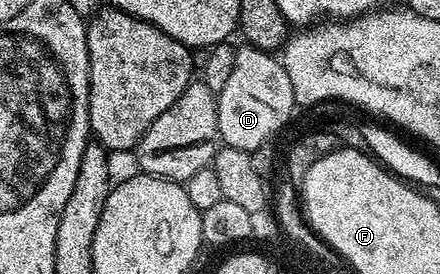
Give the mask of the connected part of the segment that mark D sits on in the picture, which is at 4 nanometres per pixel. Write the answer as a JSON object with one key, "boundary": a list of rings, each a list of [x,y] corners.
{"boundary":[[[249,45],[239,46],[234,53],[234,64],[232,65],[232,73],[228,73],[228,81],[224,81],[224,89],[220,89],[216,93],[218,101],[218,137],[225,146],[232,149],[244,149],[245,151],[254,153],[257,152],[257,147],[262,147],[290,118],[293,117],[294,111],[296,112],[296,104],[294,102],[294,94],[292,93],[292,81],[288,81],[288,73],[284,69],[281,58],[275,57],[269,51],[261,51],[259,47],[251,47]]]}

